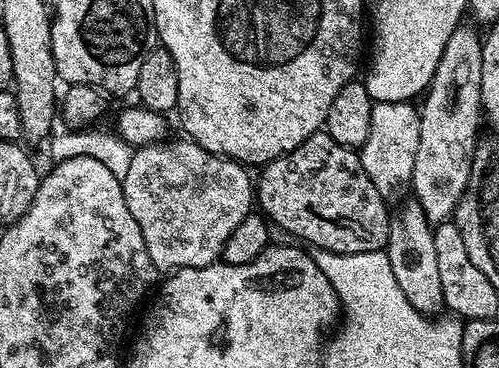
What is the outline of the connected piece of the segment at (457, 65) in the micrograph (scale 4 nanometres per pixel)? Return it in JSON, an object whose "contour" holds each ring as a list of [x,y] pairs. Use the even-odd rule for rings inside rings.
{"contour":[[[461,25],[450,33],[442,61],[419,104],[418,153],[414,153],[411,194],[420,202],[422,213],[435,225],[451,220],[468,184],[472,158],[482,127],[480,86],[482,85],[482,35],[475,26]]]}

